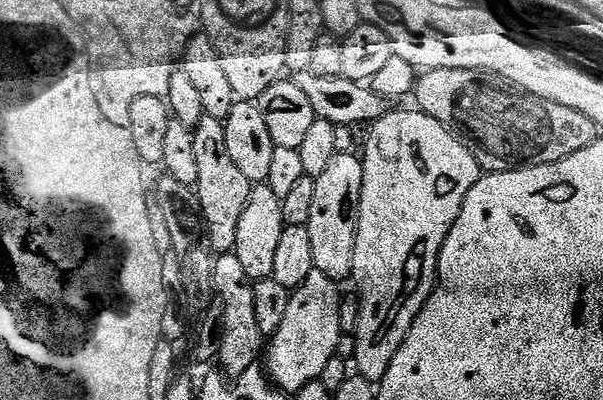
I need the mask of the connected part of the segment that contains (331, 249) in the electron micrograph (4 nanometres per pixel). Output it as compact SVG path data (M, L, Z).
M335 153L334 159L320 172L320 176L314 179L314 191L312 192L312 216L308 216L306 231L308 240L312 246L312 260L315 270L319 270L331 281L342 284L352 274L352 260L354 259L354 245L356 244L356 232L358 231L358 205L360 204L360 192L364 184L364 172L362 171L362 160L357 153L342 154Z

